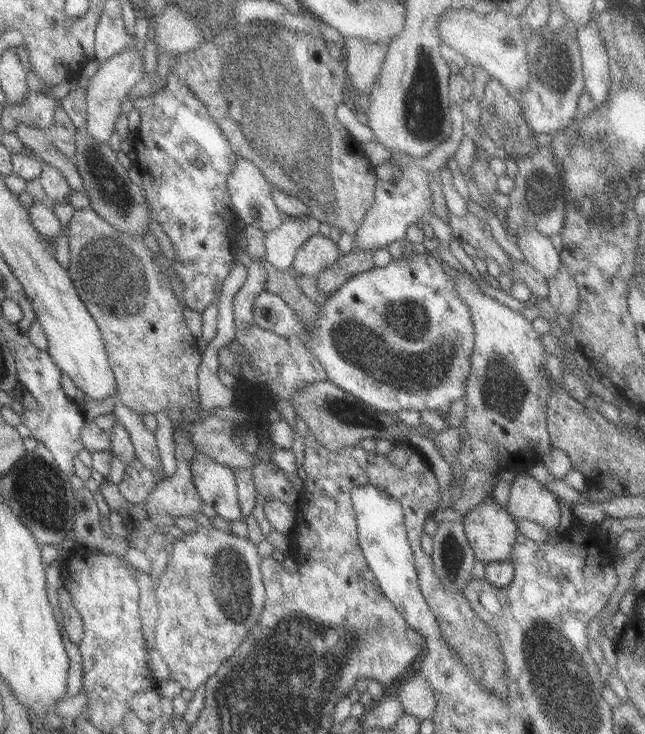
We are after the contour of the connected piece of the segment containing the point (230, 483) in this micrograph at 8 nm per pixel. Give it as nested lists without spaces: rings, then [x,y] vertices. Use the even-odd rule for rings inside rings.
[[[196,455],[191,471],[202,503],[213,506],[216,514],[227,521],[242,520],[234,470],[206,455]]]

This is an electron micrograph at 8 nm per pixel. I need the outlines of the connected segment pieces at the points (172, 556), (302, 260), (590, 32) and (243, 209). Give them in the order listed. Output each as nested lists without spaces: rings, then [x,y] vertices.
[[[199,526],[191,533],[184,533],[166,547],[168,562],[155,588],[159,610],[154,627],[155,649],[170,671],[170,680],[180,684],[182,689],[194,693],[214,677],[222,663],[234,656],[258,622],[265,601],[265,586],[260,570],[262,557],[258,554],[257,544],[248,538],[243,539],[231,532],[205,526]]]
[[[319,233],[298,250],[292,267],[299,276],[316,278],[317,274],[332,266],[340,256],[339,246]]]
[[[592,20],[576,32],[581,50],[585,92],[590,94],[596,107],[607,99],[611,87],[609,56],[601,36],[599,24]]]
[[[237,157],[236,165],[226,181],[228,194],[231,199],[231,206],[236,219],[245,222],[246,225],[253,225],[262,230],[265,234],[281,226],[283,218],[272,199],[270,182],[263,176],[263,172],[250,160]]]

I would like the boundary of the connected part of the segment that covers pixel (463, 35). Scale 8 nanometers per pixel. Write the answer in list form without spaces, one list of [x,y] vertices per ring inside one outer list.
[[[455,5],[444,11],[440,17],[439,35],[441,42],[456,50],[458,56],[464,56],[466,64],[473,67],[479,66],[492,79],[501,82],[511,95],[518,98],[529,79],[527,37],[520,29],[521,24],[520,15],[497,13],[487,18]]]

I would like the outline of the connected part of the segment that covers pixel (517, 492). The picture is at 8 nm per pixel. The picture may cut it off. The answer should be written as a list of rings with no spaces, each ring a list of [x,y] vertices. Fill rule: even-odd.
[[[528,473],[514,475],[506,510],[518,520],[540,524],[548,533],[556,531],[560,524],[557,495]]]

